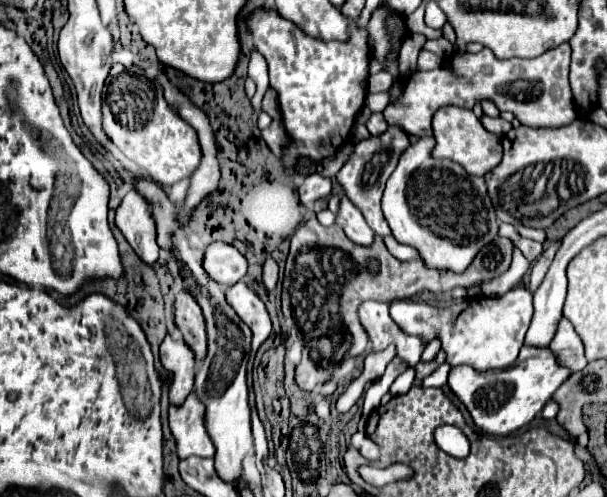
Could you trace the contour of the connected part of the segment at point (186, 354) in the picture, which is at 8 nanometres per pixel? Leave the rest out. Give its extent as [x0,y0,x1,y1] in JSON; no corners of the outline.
[161,334,195,404]

